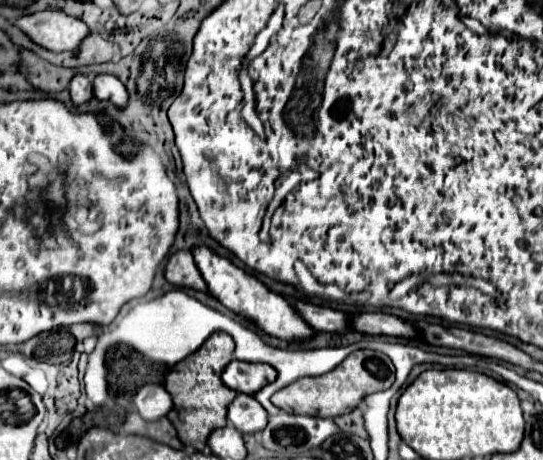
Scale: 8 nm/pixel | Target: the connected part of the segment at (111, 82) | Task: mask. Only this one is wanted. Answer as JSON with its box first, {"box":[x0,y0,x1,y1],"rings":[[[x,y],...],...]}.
{"box":[94,75,128,107],"rings":[[[96,75],[94,77],[94,95],[100,101],[112,101],[118,107],[124,107],[128,103],[126,87],[114,75]]]}

